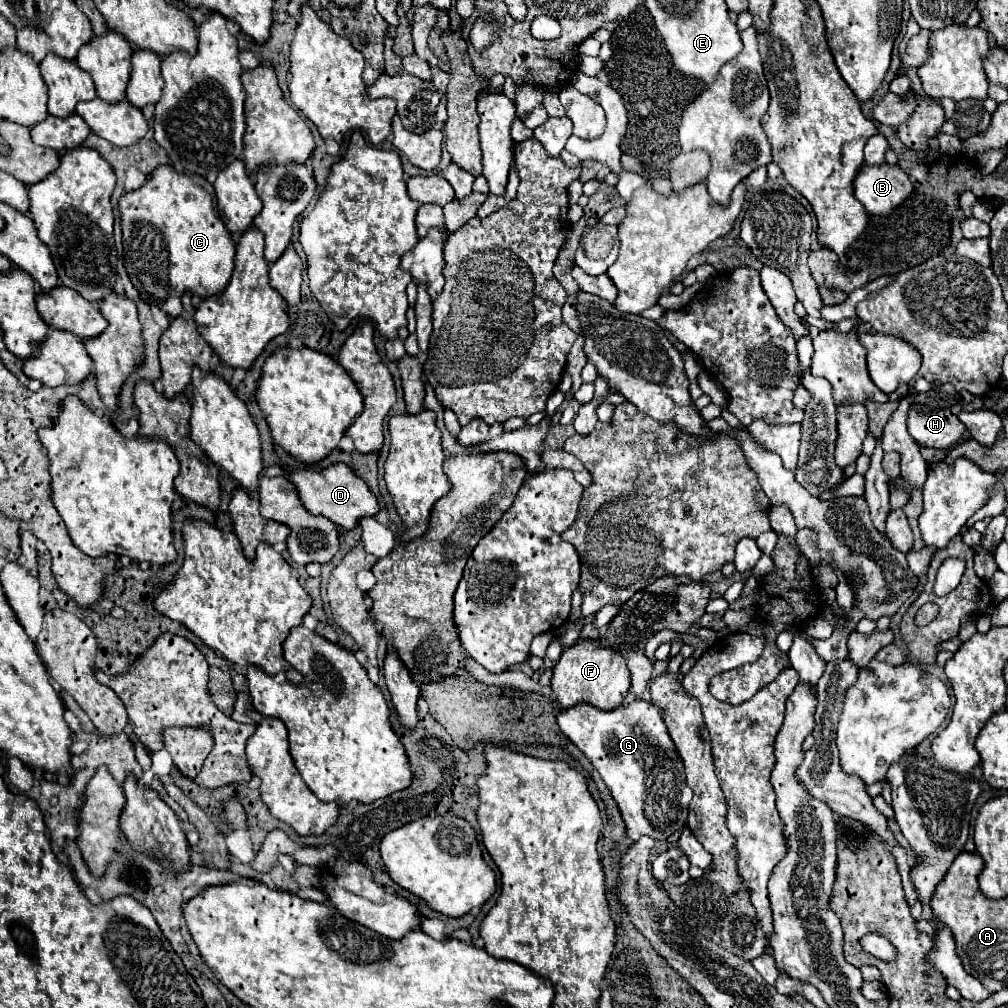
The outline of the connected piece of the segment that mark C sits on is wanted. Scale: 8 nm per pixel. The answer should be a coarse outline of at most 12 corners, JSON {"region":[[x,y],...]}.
{"region":[[171,165],[119,199],[125,269],[167,315],[221,293],[235,243]]}

